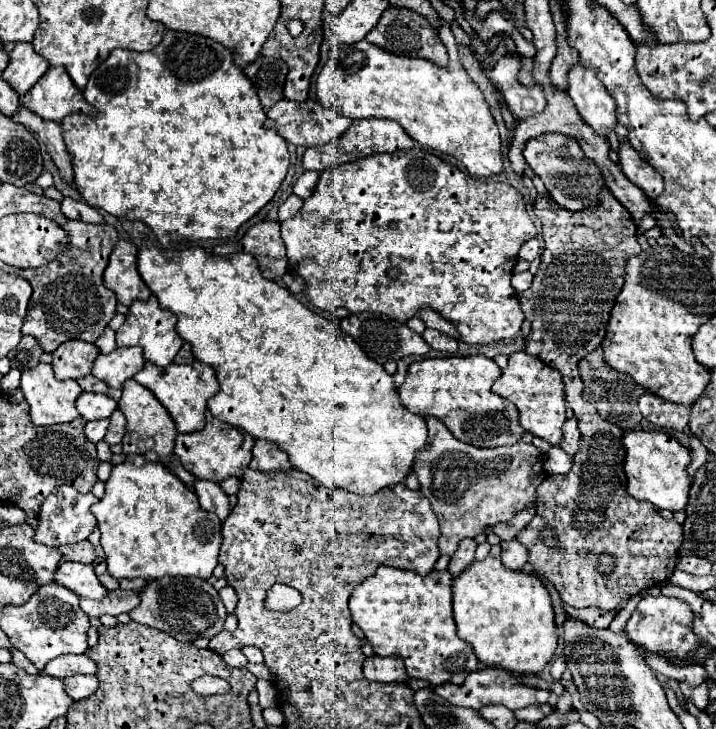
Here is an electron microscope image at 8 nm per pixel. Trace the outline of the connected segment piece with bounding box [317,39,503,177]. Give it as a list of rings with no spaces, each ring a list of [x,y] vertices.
[[[365,39],[353,45],[335,45],[329,53],[329,61],[317,77],[317,97],[323,107],[339,111],[349,119],[393,119],[415,141],[425,147],[437,149],[445,155],[459,159],[473,177],[495,177],[503,171],[501,137],[497,123],[489,111],[487,101],[479,87],[471,81],[461,63],[449,63],[447,67],[435,67],[429,59],[413,59],[387,53]]]

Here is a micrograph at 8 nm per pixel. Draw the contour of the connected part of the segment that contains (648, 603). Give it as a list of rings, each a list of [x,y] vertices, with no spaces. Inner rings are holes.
[[[645,595],[637,609],[633,611],[631,619],[627,621],[627,635],[633,643],[643,645],[651,653],[661,653],[669,655],[669,663],[677,667],[687,667],[691,665],[691,659],[695,657],[695,647],[699,647],[699,637],[691,629],[691,619],[693,611],[691,605],[683,603],[681,599],[671,599],[665,595]]]

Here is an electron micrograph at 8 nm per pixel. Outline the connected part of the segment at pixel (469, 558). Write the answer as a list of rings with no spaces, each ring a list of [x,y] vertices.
[[[463,539],[463,541],[459,543],[459,549],[453,553],[451,563],[449,563],[449,567],[447,567],[453,577],[457,577],[459,573],[463,573],[463,571],[473,563],[475,549],[477,549],[475,539]]]

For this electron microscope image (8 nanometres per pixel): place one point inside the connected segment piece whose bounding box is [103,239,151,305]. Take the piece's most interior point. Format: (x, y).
(121, 275)

